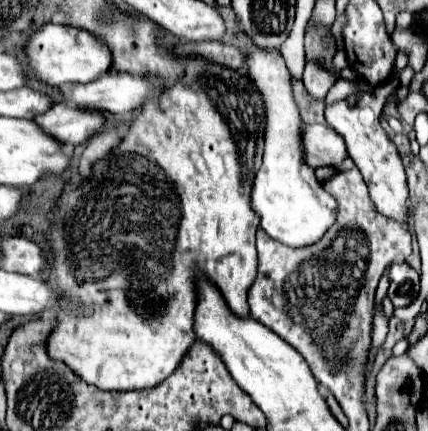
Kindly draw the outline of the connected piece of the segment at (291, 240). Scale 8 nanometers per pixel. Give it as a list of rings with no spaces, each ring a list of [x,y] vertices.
[[[252,47],[250,51],[246,51],[246,55],[248,75],[252,83],[258,85],[258,91],[262,89],[262,99],[268,113],[264,163],[254,177],[250,193],[252,211],[260,217],[260,227],[272,239],[288,247],[304,247],[316,243],[336,219],[336,201],[332,195],[322,191],[314,169],[304,165],[300,147],[300,129],[304,123],[292,97],[288,67],[284,65],[280,51],[262,51],[258,47]]]

